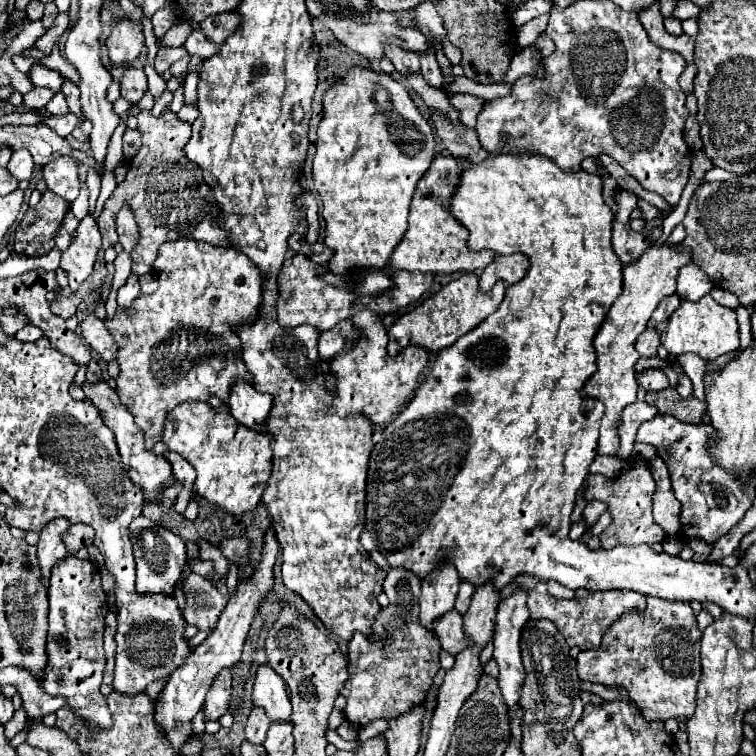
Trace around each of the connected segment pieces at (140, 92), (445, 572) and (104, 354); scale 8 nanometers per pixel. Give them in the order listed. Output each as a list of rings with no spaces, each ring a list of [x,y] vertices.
[[[128,67],[124,71],[124,77],[120,83],[122,83],[122,97],[130,103],[138,103],[144,97],[144,93],[148,91],[146,73],[136,67]]]
[[[446,561],[432,571],[428,579],[422,581],[422,595],[420,595],[420,623],[434,633],[432,623],[438,621],[444,613],[454,609],[454,601],[458,595],[460,579],[454,567],[448,567]]]
[[[88,315],[82,323],[80,323],[80,329],[82,329],[82,337],[86,339],[86,343],[100,353],[100,357],[110,363],[116,359],[116,353],[118,353],[118,345],[116,341],[112,339],[112,335],[108,333],[108,329],[104,327],[104,321],[100,321],[96,315]]]

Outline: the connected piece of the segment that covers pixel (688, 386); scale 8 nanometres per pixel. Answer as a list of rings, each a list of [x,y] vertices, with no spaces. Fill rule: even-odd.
[[[680,373],[680,375],[678,375],[676,391],[678,391],[678,395],[680,395],[680,397],[684,397],[684,399],[688,399],[688,395],[692,395],[692,381],[688,379],[688,375],[684,375],[684,373]]]

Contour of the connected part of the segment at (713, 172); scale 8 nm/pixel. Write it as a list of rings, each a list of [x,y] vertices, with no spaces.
[[[712,167],[710,171],[706,171],[704,181],[726,181],[726,179],[732,179],[732,177],[736,177],[736,175],[734,175],[734,173],[728,173],[728,171],[724,171],[724,169]]]

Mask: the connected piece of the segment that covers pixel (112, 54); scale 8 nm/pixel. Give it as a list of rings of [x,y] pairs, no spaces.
[[[128,17],[116,19],[116,25],[106,37],[106,47],[108,47],[110,63],[116,63],[116,65],[132,63],[144,49],[142,23]]]

